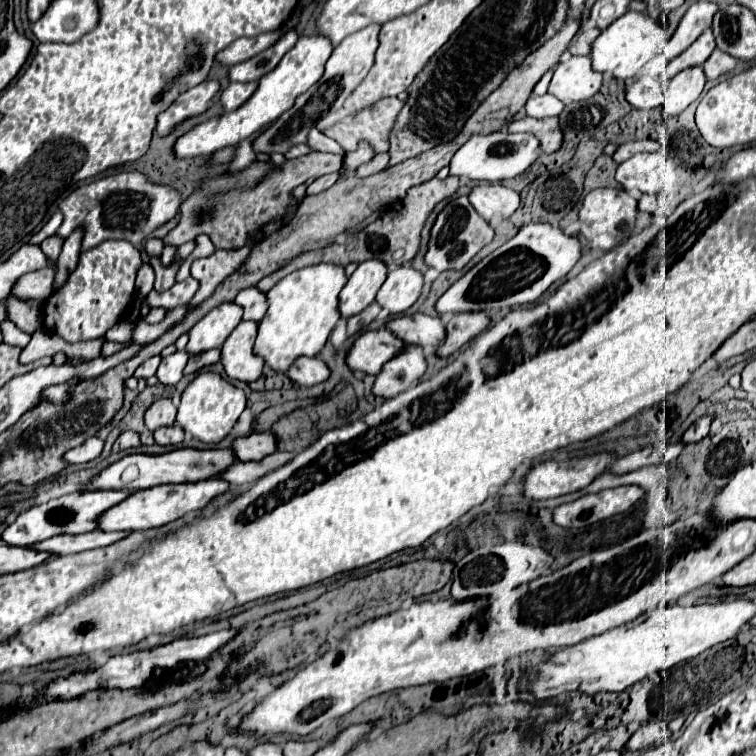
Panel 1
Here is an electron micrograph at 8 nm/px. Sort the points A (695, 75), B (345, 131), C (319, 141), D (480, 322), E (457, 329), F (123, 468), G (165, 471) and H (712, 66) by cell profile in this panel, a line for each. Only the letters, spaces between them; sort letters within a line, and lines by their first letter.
A
B
C
D E
F G
H

